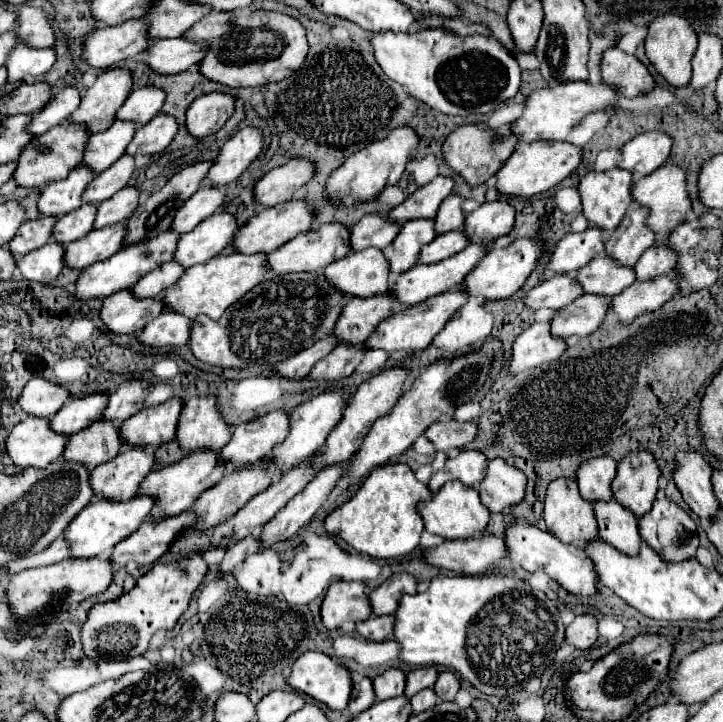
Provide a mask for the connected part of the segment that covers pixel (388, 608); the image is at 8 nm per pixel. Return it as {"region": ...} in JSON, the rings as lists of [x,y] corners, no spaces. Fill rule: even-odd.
{"region":[[[393,574],[379,588],[369,592],[371,610],[375,616],[391,616],[403,594],[415,594],[417,582],[411,574]]]}

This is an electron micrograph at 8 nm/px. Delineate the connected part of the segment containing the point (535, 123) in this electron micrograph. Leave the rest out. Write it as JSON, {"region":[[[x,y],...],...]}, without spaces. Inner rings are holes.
{"region":[[[565,82],[559,86],[535,90],[527,96],[525,108],[521,116],[511,124],[511,132],[521,142],[537,142],[537,140],[565,140],[567,134],[573,130],[573,126],[587,116],[589,112],[597,110],[609,110],[619,102],[619,94],[613,88],[607,88],[603,82],[591,84],[591,82]]]}

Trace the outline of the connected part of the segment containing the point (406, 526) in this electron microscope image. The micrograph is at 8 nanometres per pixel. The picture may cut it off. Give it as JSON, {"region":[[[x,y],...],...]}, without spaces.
{"region":[[[385,464],[365,478],[363,486],[349,502],[327,516],[325,528],[329,534],[343,538],[357,552],[373,558],[405,556],[419,546],[423,534],[423,518],[417,512],[417,502],[431,498],[433,494],[427,484],[421,484],[407,464]]]}

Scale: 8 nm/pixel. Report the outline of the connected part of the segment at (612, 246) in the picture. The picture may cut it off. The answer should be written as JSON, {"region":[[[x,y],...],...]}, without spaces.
{"region":[[[633,202],[619,228],[605,242],[605,256],[621,266],[635,266],[641,254],[655,244],[655,234],[649,232],[645,220],[647,212],[643,212],[643,208]]]}

